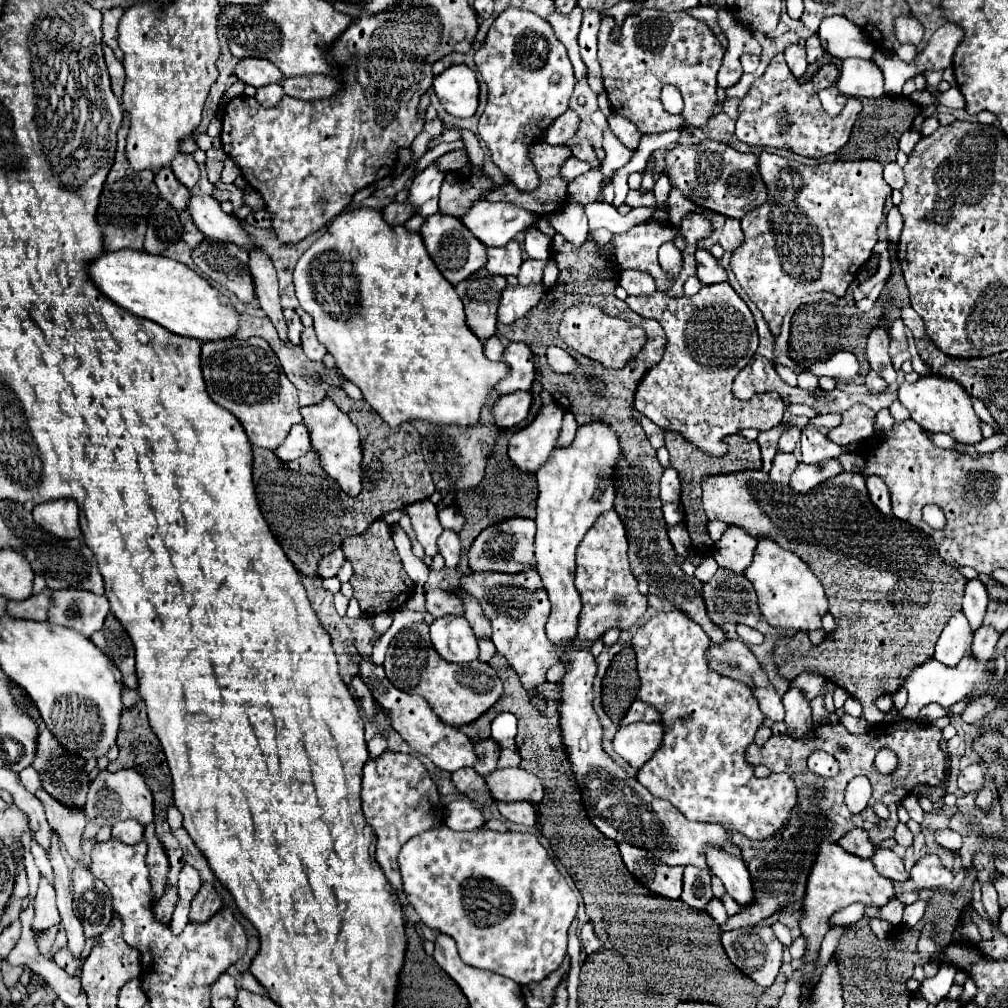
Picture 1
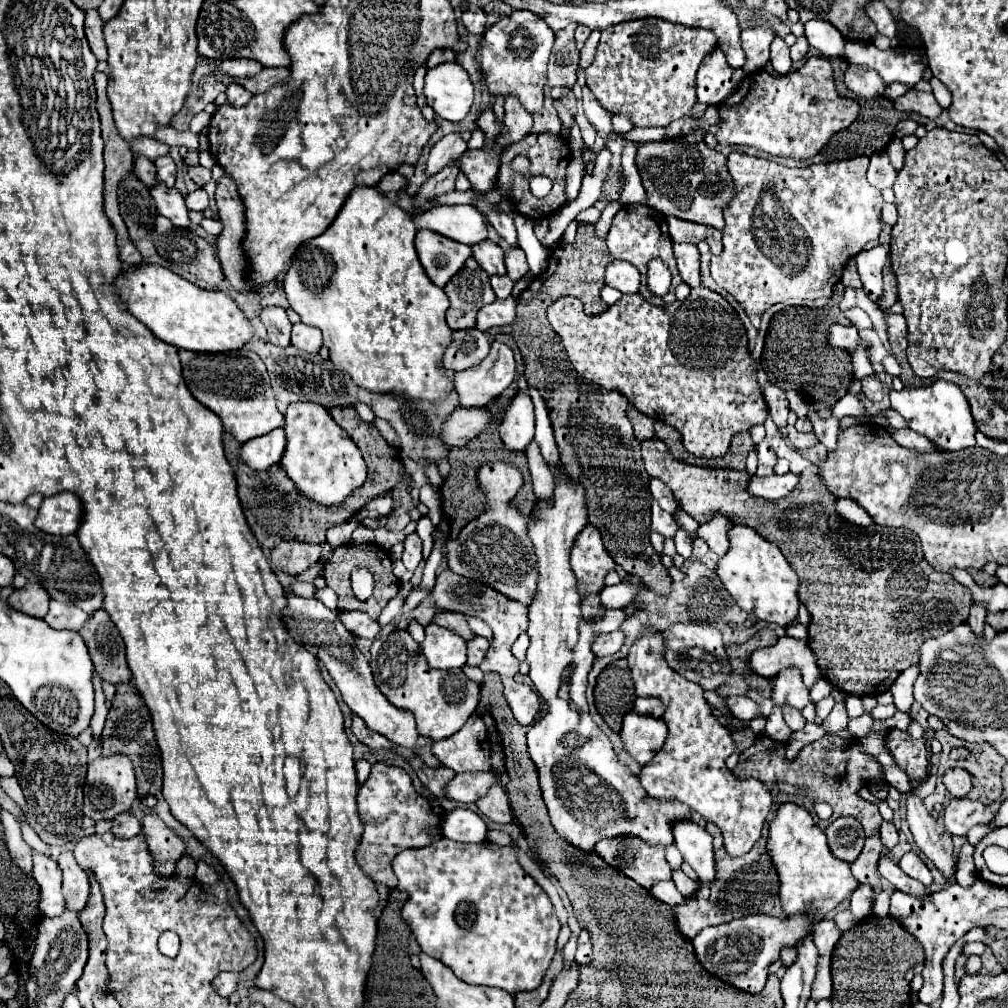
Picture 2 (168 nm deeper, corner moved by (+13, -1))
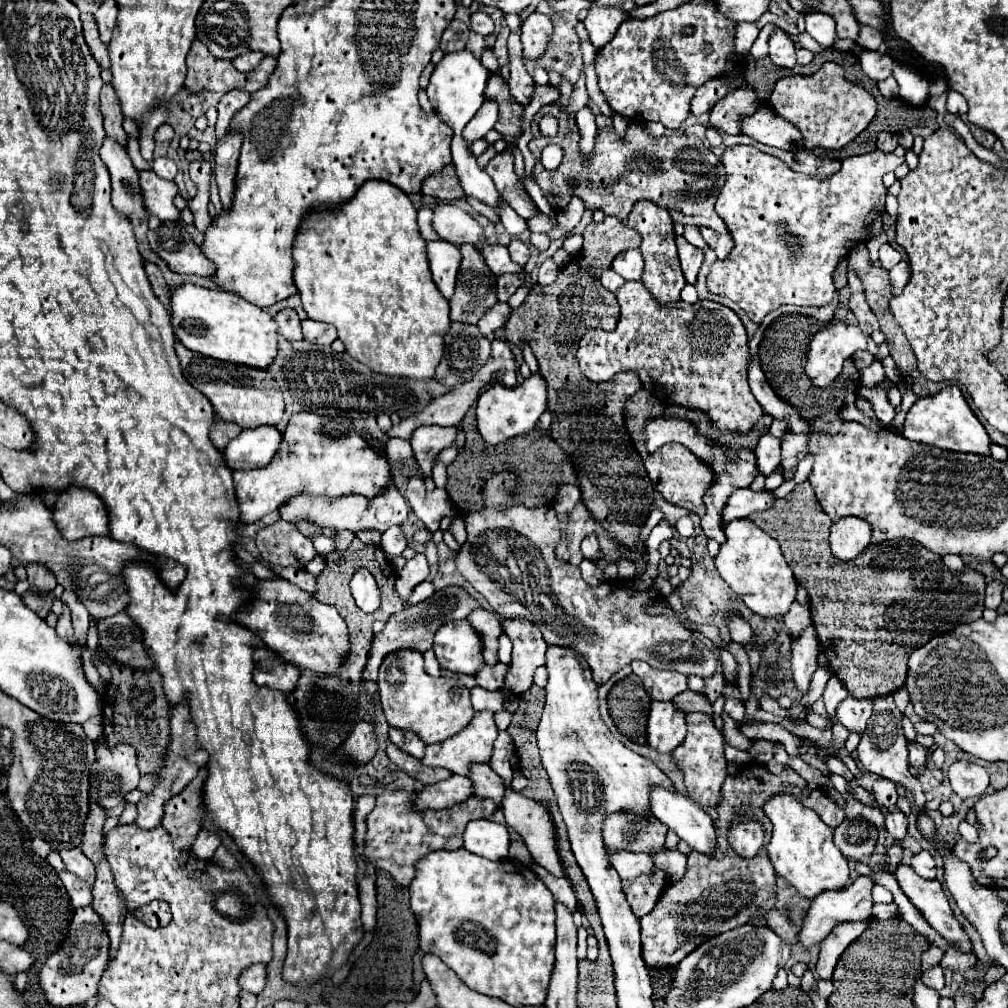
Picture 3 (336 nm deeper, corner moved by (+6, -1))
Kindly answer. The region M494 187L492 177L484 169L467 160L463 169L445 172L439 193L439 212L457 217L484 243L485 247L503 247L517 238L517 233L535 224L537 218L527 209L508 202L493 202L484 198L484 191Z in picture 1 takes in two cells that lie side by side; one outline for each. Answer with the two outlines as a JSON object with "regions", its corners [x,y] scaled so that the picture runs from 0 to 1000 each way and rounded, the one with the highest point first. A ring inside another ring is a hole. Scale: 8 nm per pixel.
{"regions":[[[[463,159],[459,168],[441,171],[436,191],[436,210],[457,217],[467,204],[490,186],[480,168]]],[[[477,196],[472,199],[464,211],[457,215],[460,223],[468,229],[469,233],[480,241],[481,245],[499,245],[504,240],[513,236],[513,231],[518,229],[521,225],[531,222],[533,216],[529,211],[525,211],[523,207],[507,202],[504,200],[489,200],[482,196]]]]}

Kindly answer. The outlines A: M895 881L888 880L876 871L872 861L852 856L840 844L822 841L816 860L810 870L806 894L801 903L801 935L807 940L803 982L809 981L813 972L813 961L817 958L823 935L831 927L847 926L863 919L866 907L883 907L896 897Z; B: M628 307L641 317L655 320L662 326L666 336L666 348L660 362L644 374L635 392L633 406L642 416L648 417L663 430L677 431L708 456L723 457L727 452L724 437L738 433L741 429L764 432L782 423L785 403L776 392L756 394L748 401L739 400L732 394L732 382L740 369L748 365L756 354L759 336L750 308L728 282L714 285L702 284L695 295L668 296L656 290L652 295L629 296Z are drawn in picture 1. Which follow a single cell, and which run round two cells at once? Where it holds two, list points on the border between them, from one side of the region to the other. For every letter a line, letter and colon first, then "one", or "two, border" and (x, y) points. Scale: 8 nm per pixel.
A: two, border (866, 906), (863, 903), (855, 902), (837, 910), (828, 918), (829, 927)
B: one

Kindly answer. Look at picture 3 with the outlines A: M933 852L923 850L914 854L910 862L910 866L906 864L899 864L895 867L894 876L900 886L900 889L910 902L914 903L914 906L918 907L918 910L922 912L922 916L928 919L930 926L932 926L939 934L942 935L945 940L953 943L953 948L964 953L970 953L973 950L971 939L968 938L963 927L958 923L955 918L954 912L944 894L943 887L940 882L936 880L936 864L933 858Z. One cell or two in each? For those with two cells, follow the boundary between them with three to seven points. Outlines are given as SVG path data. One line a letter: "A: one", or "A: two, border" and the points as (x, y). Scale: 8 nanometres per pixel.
A: two, border (909, 866), (922, 877), (935, 879)

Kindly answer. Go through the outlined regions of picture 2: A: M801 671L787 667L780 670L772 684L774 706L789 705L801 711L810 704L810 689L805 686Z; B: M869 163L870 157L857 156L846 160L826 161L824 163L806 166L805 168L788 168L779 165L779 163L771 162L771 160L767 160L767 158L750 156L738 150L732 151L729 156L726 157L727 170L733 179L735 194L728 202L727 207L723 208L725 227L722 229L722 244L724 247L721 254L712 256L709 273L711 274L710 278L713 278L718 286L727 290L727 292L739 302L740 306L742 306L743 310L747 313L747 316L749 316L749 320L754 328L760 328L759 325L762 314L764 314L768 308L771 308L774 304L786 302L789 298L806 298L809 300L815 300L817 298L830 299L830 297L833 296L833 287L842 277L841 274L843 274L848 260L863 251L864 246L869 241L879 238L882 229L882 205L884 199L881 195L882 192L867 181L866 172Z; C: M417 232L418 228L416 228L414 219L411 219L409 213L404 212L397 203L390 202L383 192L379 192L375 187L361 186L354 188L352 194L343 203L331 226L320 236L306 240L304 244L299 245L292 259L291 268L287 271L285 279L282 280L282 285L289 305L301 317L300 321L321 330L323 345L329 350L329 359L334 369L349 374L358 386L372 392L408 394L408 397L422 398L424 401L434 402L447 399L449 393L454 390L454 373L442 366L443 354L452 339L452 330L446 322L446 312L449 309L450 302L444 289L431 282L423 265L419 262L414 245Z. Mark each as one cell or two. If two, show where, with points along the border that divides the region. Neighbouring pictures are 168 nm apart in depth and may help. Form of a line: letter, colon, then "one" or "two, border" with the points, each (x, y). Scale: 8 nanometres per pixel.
A: one
B: one
C: one

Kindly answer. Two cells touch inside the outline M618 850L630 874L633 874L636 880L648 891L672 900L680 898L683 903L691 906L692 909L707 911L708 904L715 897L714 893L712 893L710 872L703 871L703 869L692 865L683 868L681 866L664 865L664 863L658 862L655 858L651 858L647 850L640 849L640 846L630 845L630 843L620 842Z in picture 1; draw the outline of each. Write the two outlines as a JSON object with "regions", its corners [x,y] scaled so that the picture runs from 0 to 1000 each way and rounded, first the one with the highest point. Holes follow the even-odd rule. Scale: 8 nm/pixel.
{"regions":[[[[615,835],[613,843],[625,867],[628,867],[643,884],[667,893],[676,889],[678,881],[676,859],[659,858],[650,851],[646,851],[642,843],[625,836]]],[[[683,858],[678,860],[678,881],[675,893],[687,902],[701,904],[702,897],[707,894],[704,865]]]]}

